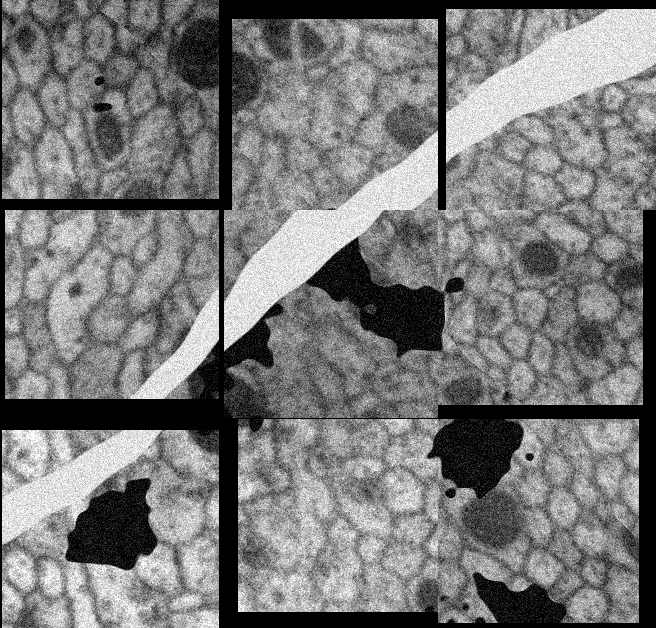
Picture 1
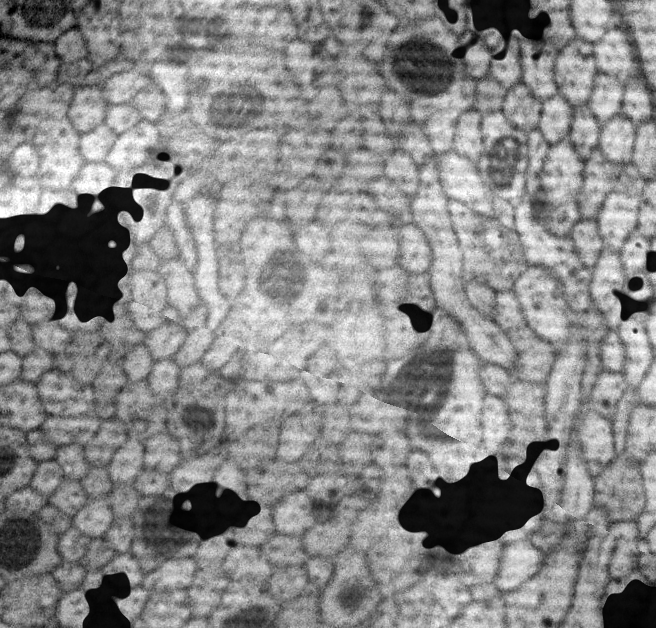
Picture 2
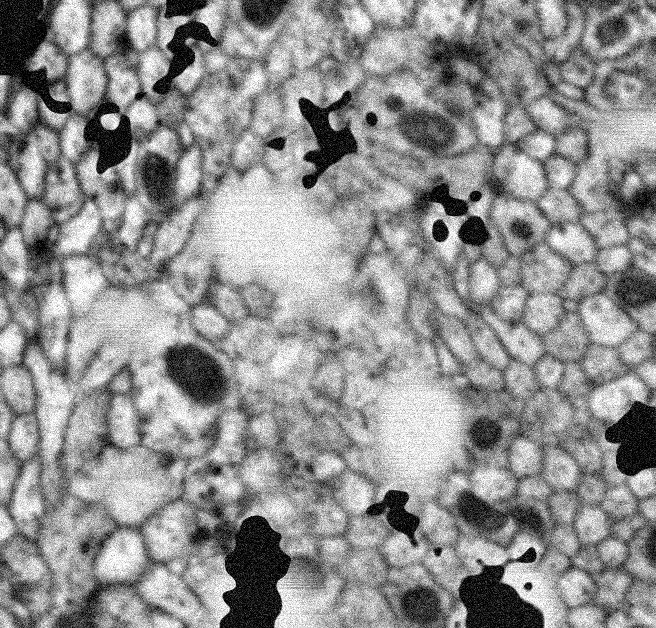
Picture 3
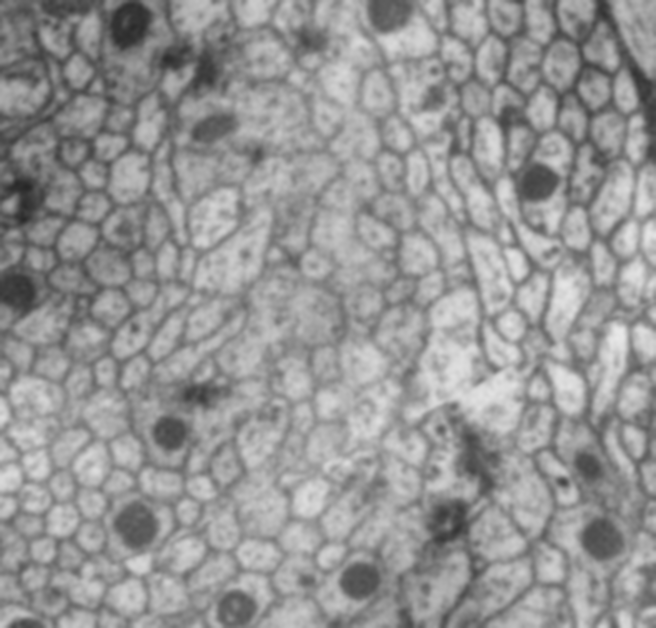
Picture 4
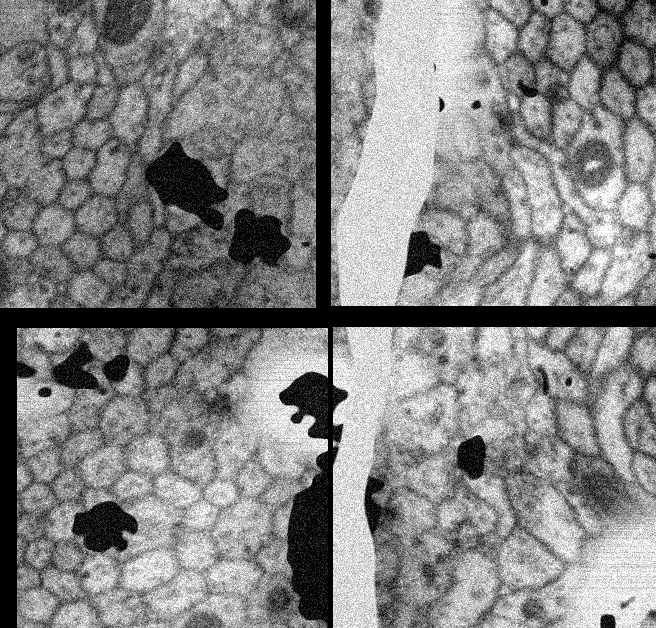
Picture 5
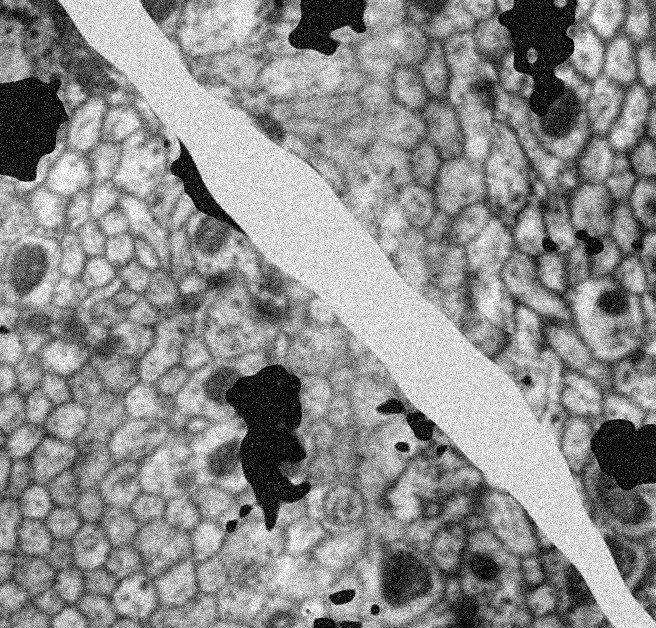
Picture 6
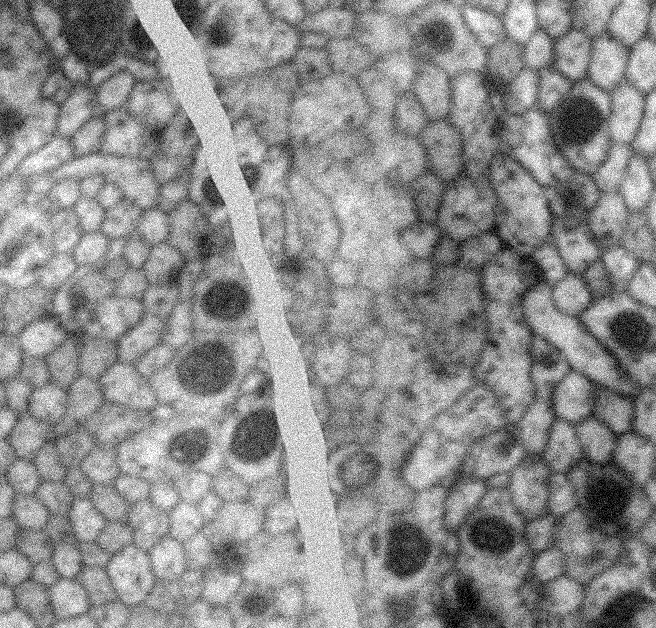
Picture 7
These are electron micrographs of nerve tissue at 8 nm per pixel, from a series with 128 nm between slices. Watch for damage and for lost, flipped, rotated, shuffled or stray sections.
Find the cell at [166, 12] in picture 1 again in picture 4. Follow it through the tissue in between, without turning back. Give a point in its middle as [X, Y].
[437, 7]

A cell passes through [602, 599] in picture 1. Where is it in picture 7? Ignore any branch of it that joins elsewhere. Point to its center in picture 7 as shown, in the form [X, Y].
[69, 599]

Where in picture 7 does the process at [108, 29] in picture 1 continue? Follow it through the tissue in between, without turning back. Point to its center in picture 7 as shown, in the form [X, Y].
[523, 22]

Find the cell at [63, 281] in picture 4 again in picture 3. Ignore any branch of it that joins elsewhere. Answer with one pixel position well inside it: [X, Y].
[585, 280]

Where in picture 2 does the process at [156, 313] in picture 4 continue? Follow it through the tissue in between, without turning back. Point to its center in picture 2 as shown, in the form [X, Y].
[163, 342]

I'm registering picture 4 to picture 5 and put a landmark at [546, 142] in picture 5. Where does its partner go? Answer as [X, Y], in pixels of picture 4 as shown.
[491, 156]

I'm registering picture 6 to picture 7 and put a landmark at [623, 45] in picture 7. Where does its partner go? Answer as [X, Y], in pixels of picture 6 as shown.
[599, 25]

